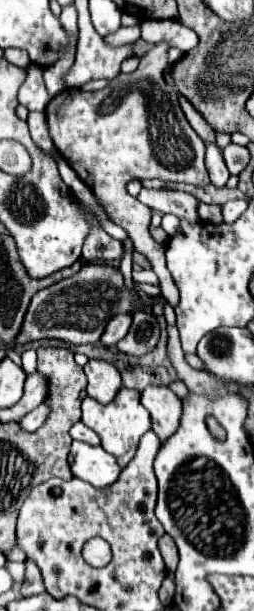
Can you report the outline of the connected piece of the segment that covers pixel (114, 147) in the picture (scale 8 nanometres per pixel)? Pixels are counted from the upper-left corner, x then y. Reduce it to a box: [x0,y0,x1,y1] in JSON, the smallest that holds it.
[45,42,209,308]

